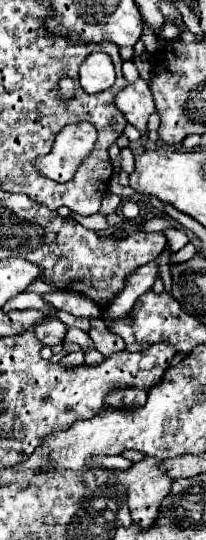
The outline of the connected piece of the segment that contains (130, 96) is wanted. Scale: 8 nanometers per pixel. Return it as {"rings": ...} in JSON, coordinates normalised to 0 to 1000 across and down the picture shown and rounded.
{"rings":[[[680,143],[670,150],[612,157],[553,180],[553,191],[583,198],[583,206],[602,209],[612,224],[631,231],[650,231],[699,250],[718,217],[757,206],[748,202],[748,187],[738,187],[738,169],[728,169],[718,154]]]}

